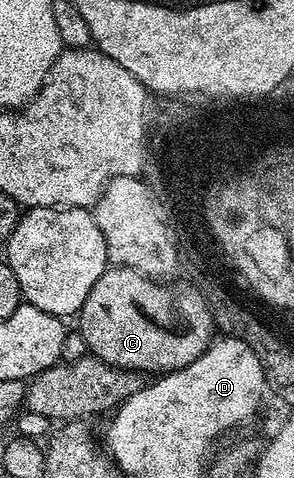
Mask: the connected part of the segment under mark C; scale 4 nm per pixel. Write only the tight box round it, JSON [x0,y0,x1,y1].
[78,265,214,375]

